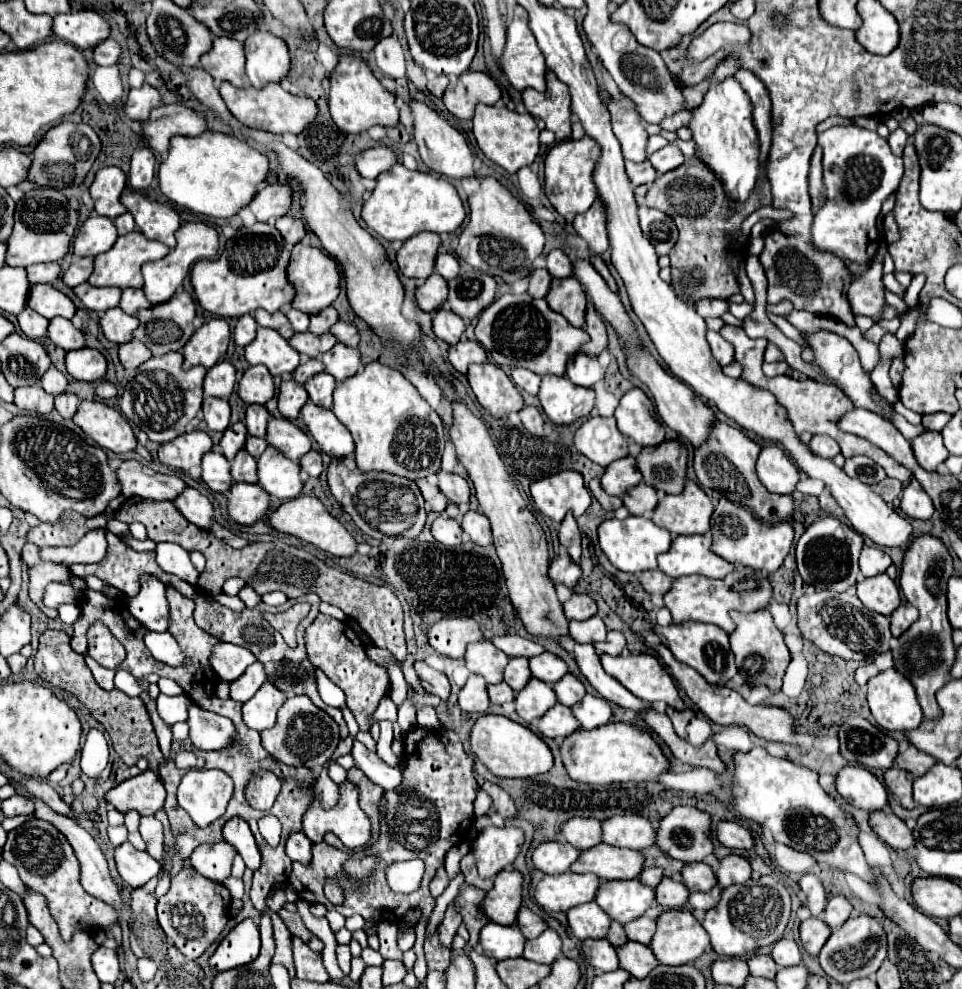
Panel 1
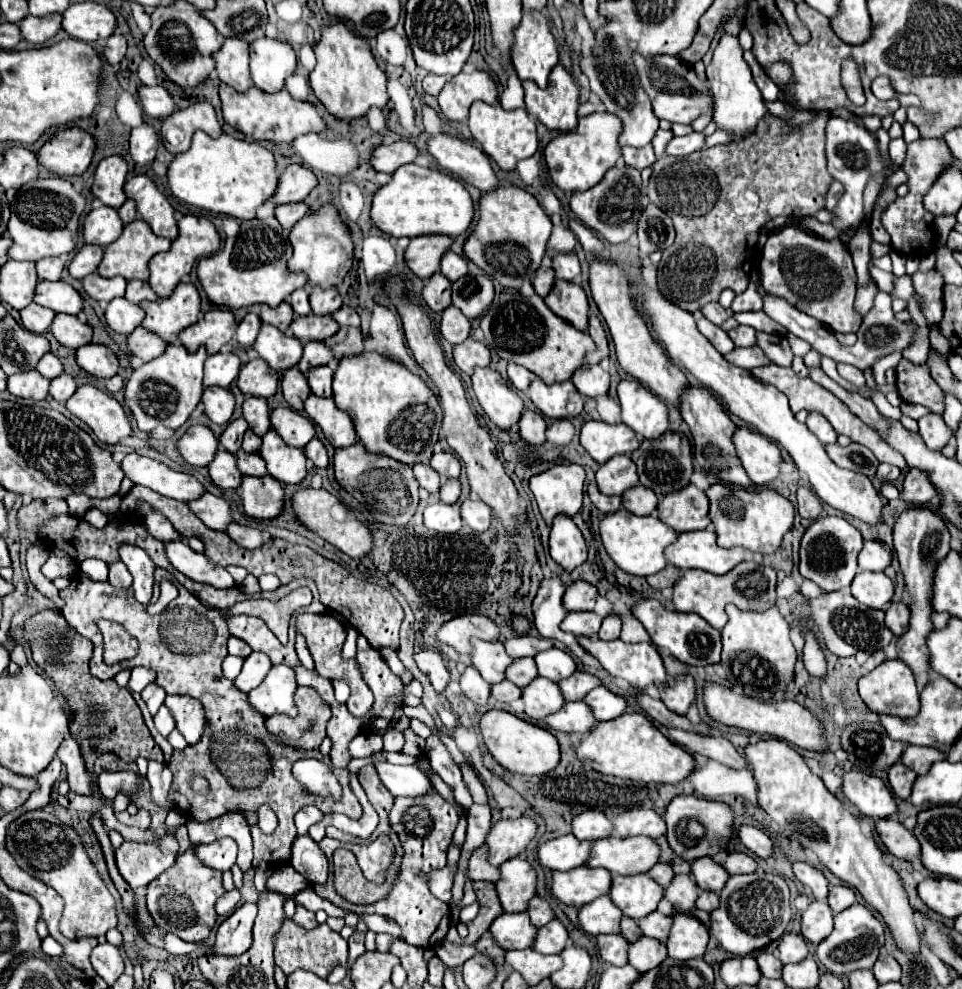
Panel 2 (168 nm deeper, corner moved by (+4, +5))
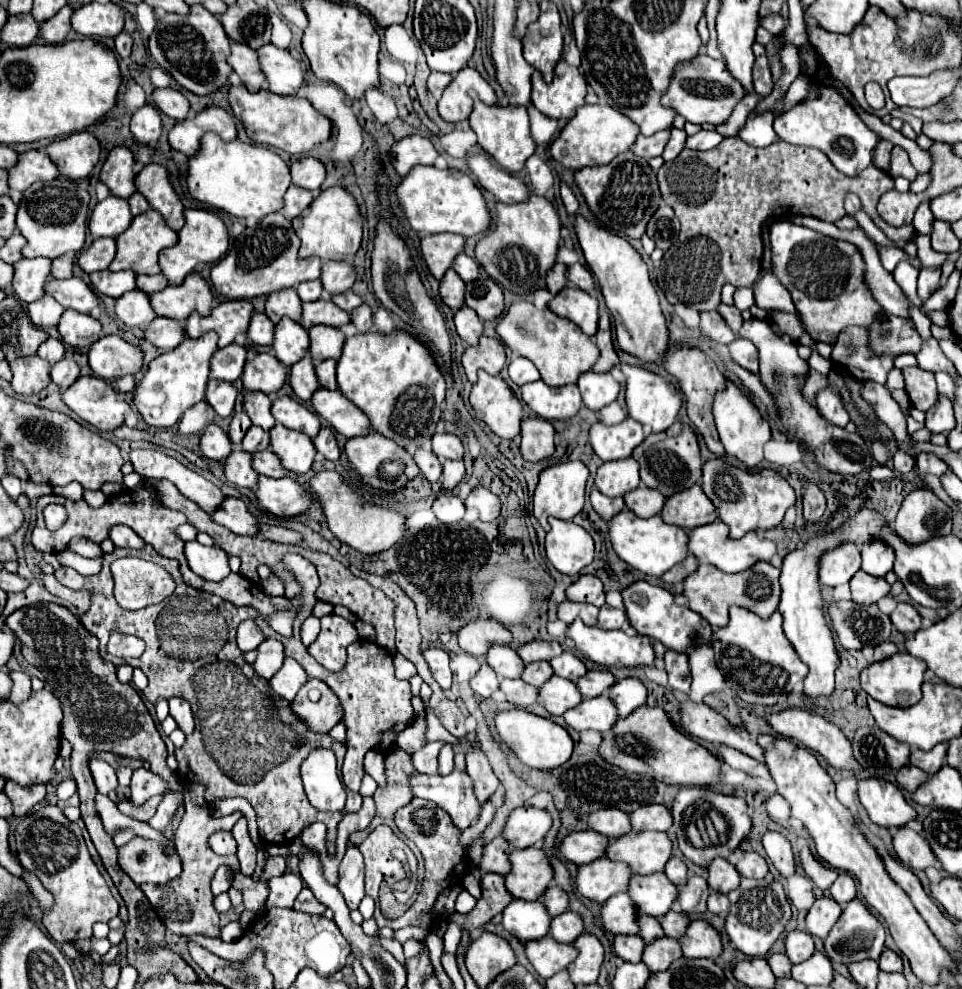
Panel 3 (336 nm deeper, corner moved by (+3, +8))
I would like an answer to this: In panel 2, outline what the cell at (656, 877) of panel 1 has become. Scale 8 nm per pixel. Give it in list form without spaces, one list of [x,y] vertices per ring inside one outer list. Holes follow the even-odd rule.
[[[656,863],[646,875],[652,877],[652,879],[654,879],[658,885],[662,885],[662,887],[666,887],[666,885],[672,881],[672,877],[674,877],[670,865],[666,865],[666,863]]]

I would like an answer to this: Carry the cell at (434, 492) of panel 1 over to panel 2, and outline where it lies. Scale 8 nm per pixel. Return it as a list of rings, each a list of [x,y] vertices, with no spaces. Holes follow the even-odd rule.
[[[418,463],[418,465],[412,467],[412,471],[414,471],[416,479],[420,481],[420,485],[422,485],[428,493],[438,495],[438,491],[440,491],[440,477],[438,477],[438,473],[434,473],[434,471],[430,469],[430,465]]]

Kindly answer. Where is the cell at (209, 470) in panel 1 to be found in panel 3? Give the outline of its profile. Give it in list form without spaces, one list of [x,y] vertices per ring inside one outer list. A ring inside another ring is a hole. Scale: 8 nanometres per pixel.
[[[237,448],[231,452],[231,456],[225,460],[225,476],[231,484],[235,486],[257,486],[257,480],[259,480],[259,474],[253,470],[251,466],[251,454],[247,454],[245,450]]]

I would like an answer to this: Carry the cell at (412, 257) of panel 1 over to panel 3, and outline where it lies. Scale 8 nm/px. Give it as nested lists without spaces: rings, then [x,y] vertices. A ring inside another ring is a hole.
[[[431,234],[421,240],[423,258],[437,280],[441,280],[443,274],[453,266],[453,260],[463,250],[463,244],[465,238],[457,234]]]

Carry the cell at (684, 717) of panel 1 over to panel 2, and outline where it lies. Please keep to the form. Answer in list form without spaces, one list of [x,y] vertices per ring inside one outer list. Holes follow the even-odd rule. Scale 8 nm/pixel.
[[[680,675],[676,677],[674,685],[664,685],[660,689],[660,701],[674,713],[686,715],[688,707],[696,699],[696,689],[694,689],[694,677],[692,675]]]

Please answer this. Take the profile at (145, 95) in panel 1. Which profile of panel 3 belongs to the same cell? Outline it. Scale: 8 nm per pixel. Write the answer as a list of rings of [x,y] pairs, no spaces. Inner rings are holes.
[[[163,88],[163,90],[155,90],[153,92],[153,102],[155,106],[165,112],[169,118],[173,120],[185,120],[189,116],[189,100],[175,88]]]

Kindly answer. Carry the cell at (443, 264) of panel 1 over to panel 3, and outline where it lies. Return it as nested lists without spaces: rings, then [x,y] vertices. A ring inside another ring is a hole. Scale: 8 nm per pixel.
[[[459,254],[453,262],[453,270],[463,278],[463,282],[473,282],[479,276],[479,264],[475,258],[469,258],[467,254]]]

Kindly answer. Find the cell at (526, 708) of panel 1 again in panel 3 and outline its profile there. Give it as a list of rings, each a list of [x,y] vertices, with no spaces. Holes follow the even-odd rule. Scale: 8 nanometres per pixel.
[[[553,676],[541,686],[539,692],[539,702],[547,708],[549,714],[553,716],[563,716],[567,710],[583,702],[583,694],[579,692],[577,684],[567,678]]]

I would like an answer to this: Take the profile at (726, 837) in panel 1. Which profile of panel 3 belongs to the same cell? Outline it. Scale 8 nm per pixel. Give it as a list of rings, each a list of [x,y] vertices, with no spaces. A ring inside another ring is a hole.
[[[767,832],[763,836],[763,846],[765,846],[765,852],[767,856],[771,858],[771,862],[775,864],[775,868],[779,870],[779,874],[783,878],[789,878],[795,874],[795,856],[793,856],[793,850],[791,850],[791,844],[789,840],[779,834],[779,832]]]

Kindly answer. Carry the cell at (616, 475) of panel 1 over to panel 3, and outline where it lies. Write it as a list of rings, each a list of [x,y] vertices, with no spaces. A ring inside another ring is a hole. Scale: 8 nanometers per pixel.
[[[633,458],[613,460],[599,466],[595,476],[595,486],[605,496],[623,496],[641,484],[639,464]]]

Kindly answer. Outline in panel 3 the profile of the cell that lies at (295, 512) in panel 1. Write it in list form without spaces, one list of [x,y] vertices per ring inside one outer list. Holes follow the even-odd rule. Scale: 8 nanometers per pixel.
[[[323,470],[323,472],[315,474],[311,478],[311,492],[321,502],[331,532],[341,542],[349,544],[351,548],[355,548],[363,554],[377,554],[377,552],[389,550],[391,546],[395,546],[407,534],[405,516],[401,516],[395,510],[363,502],[361,494],[351,490],[351,486],[343,480],[343,476],[339,472]]]

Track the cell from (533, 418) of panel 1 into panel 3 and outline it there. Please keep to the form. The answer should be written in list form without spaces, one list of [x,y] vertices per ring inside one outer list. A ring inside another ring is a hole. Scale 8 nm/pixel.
[[[525,418],[521,424],[521,454],[527,462],[539,462],[555,452],[555,428],[543,418]]]

